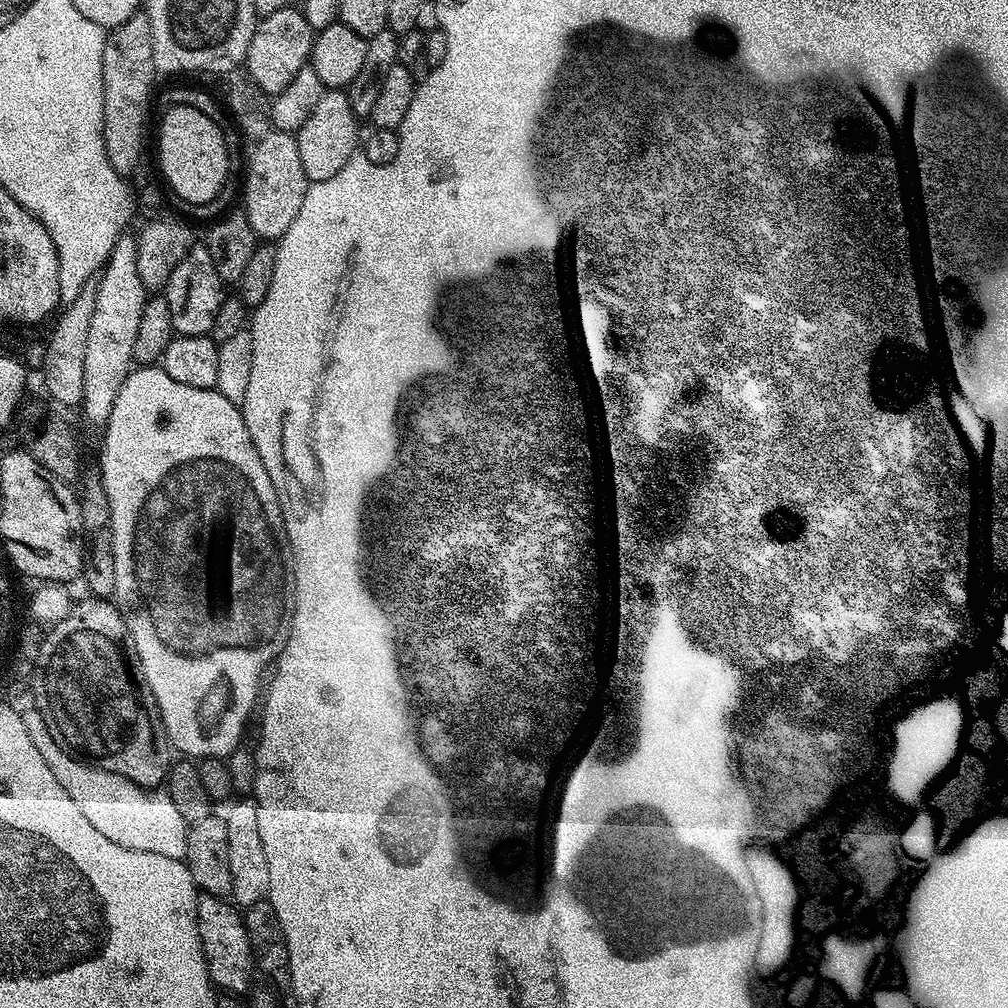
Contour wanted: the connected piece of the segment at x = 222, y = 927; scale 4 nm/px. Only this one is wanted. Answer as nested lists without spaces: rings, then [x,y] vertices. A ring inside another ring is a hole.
[[[204,894],[196,901],[194,926],[198,930],[202,958],[208,963],[209,981],[228,994],[247,993],[248,983],[254,977],[254,961],[243,915],[227,899]]]

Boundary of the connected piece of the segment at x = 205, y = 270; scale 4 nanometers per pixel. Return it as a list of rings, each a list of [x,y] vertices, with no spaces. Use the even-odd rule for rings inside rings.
[[[196,242],[188,253],[174,266],[174,274],[170,274],[168,285],[162,294],[170,306],[170,322],[176,336],[206,336],[214,326],[214,317],[218,314],[218,306],[222,306],[226,295],[225,281],[218,278],[218,270],[214,270],[214,262],[210,259],[207,243]]]

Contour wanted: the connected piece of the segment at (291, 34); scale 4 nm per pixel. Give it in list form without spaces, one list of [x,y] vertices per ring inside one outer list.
[[[299,7],[279,8],[265,12],[257,19],[256,29],[250,38],[248,53],[244,59],[248,76],[260,89],[269,94],[281,92],[290,84],[294,74],[309,63],[312,55],[314,30],[306,22]]]

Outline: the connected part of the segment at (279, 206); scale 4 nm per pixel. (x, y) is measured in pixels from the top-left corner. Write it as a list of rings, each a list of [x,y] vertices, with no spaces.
[[[267,132],[255,141],[252,157],[248,160],[248,177],[244,180],[244,205],[242,211],[264,242],[276,242],[286,234],[290,222],[298,214],[308,193],[309,180],[302,170],[302,158],[298,158],[298,146],[291,132]]]

